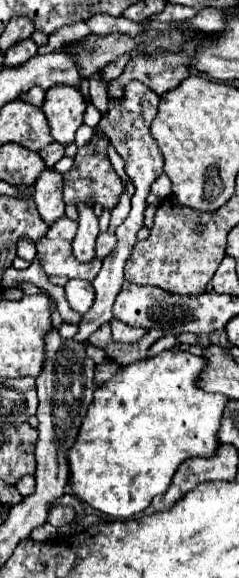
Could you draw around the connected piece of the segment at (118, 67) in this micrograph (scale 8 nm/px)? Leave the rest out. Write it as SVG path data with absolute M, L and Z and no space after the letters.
M126 54L126 56L122 56L122 58L118 58L116 62L112 62L110 66L106 66L104 70L102 70L102 78L106 80L106 82L110 82L110 80L114 80L122 70L124 70L124 66L128 64L128 60L130 60L130 54Z

